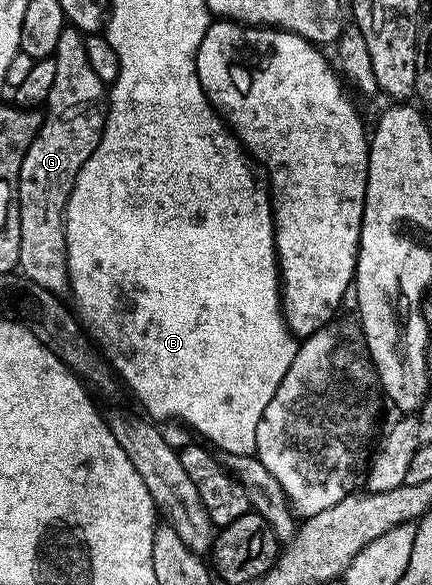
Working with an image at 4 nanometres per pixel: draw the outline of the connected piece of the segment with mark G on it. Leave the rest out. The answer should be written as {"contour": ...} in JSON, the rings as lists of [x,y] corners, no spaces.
{"contour":[[[63,28],[52,59],[56,66],[56,82],[44,105],[42,129],[32,146],[28,146],[18,175],[18,268],[21,275],[44,290],[62,294],[70,283],[66,265],[66,218],[72,186],[102,137],[106,125],[108,88],[100,78],[96,78],[96,70],[92,70],[88,62],[83,33],[77,28]]]}

